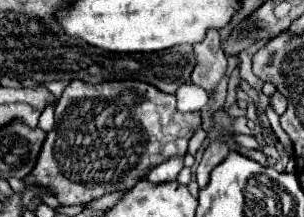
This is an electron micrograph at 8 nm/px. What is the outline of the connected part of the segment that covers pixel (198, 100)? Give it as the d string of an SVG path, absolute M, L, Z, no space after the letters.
M193 83L181 85L175 95L177 95L177 107L179 107L181 111L199 111L199 109L203 109L203 107L207 105L207 101L209 101L207 93L205 93L201 87L193 85Z

